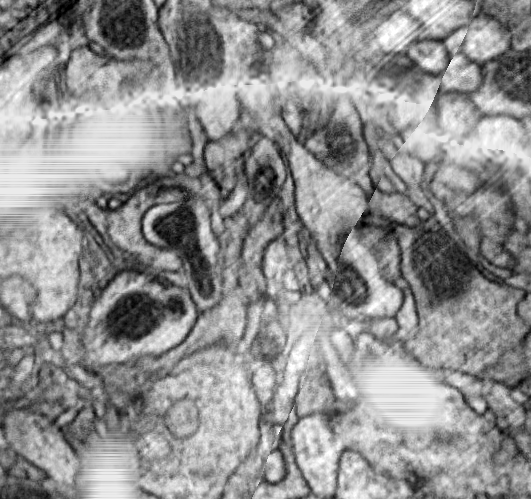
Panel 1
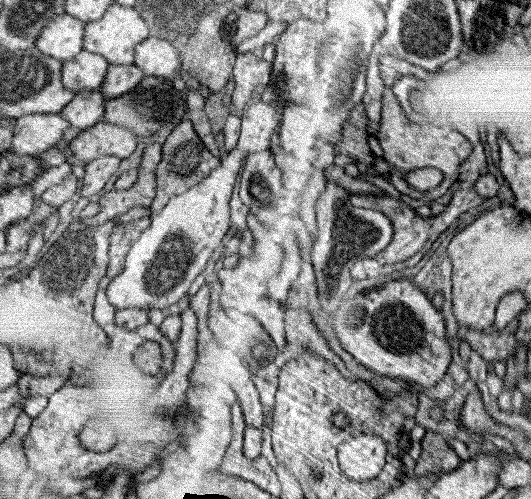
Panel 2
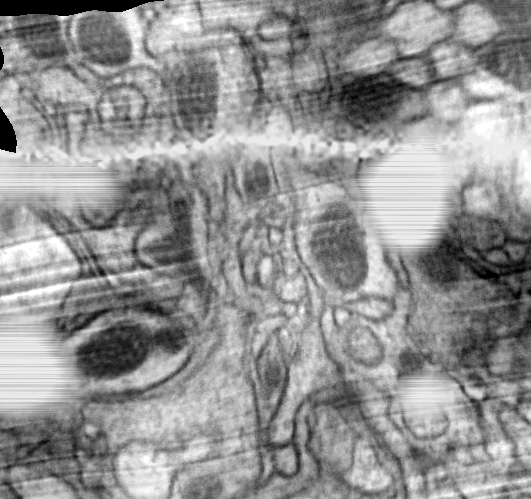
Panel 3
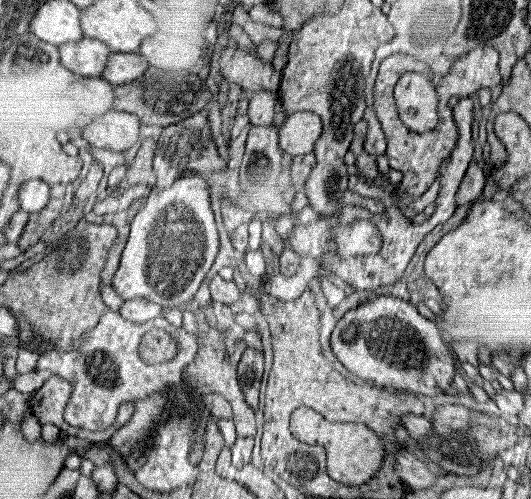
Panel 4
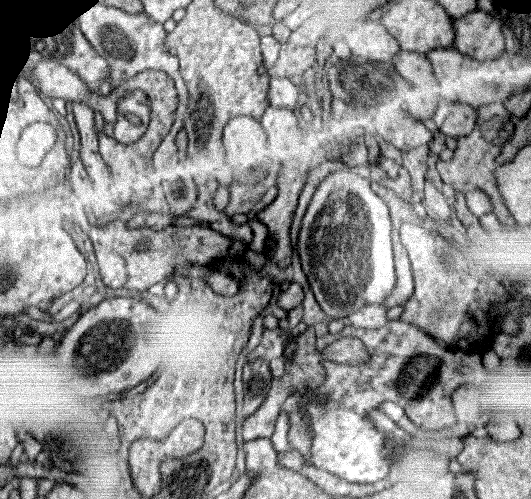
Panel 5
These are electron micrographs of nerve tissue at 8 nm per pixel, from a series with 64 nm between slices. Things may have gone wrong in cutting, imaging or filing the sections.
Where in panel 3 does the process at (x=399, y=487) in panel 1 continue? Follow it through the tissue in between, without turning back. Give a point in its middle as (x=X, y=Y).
(x=365, y=473)

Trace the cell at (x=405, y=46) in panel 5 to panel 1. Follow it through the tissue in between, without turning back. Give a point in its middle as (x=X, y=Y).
(x=439, y=12)

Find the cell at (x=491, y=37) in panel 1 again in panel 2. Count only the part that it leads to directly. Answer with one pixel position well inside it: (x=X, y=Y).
(x=64, y=39)

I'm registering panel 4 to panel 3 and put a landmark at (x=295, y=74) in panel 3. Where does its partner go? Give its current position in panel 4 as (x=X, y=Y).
(x=244, y=65)

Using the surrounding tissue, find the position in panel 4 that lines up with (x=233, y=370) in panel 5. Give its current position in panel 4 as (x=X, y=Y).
(x=272, y=367)

